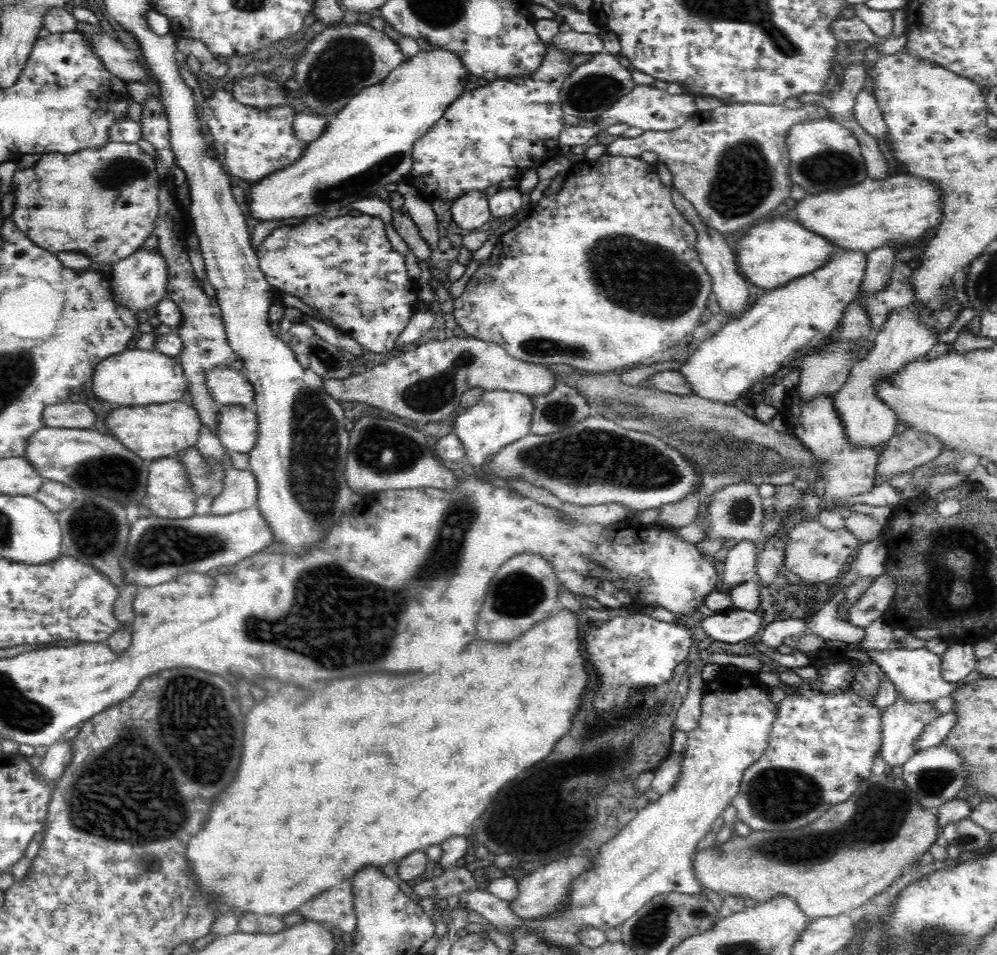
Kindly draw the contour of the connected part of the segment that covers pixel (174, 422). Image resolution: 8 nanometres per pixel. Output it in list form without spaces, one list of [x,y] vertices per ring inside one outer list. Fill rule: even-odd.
[[[185,400],[144,406],[121,406],[106,419],[112,436],[128,450],[148,461],[171,456],[198,443],[201,420],[196,409]]]

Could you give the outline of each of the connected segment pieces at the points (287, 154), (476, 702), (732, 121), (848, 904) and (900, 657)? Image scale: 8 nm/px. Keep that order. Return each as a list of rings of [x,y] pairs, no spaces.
[[[218,89],[213,92],[212,100],[204,102],[199,109],[209,138],[224,146],[223,169],[245,186],[296,164],[308,144],[293,133],[293,120],[299,109],[294,103],[254,108],[236,100],[232,92]]]
[[[559,607],[552,618],[540,622],[524,636],[508,644],[490,644],[484,640],[474,640],[448,668],[432,670],[430,674],[416,672],[408,676],[396,674],[372,674],[372,676],[352,676],[342,680],[316,680],[312,684],[288,684],[274,696],[260,700],[244,718],[244,748],[242,762],[236,772],[236,780],[232,780],[224,792],[216,796],[212,804],[210,820],[190,842],[184,856],[191,866],[195,885],[208,898],[217,904],[225,904],[237,914],[252,912],[256,915],[267,915],[282,919],[296,912],[304,902],[316,898],[322,892],[330,890],[340,881],[351,879],[358,870],[371,864],[383,867],[390,862],[408,856],[411,852],[425,850],[432,844],[441,844],[451,836],[468,836],[474,832],[474,820],[482,816],[482,812],[490,806],[492,797],[518,776],[518,772],[546,758],[556,740],[568,732],[572,724],[572,716],[580,706],[580,698],[584,692],[584,682],[588,680],[588,672],[584,666],[584,658],[580,648],[580,630],[578,618],[574,612]]]
[[[723,103],[712,110],[698,110],[688,122],[669,131],[645,130],[636,138],[619,136],[607,144],[607,152],[616,156],[640,156],[648,150],[656,152],[659,162],[666,165],[673,175],[671,189],[680,192],[694,205],[702,224],[720,232],[720,235],[728,235],[747,224],[751,225],[754,220],[765,217],[786,198],[790,198],[790,188],[793,184],[788,175],[790,158],[786,135],[793,124],[818,118],[833,119],[826,108],[818,104],[803,104],[797,109],[790,109],[784,103]]]
[[[888,771],[881,776],[871,775],[868,779],[859,783],[859,788],[856,793],[852,794],[848,800],[843,803],[832,805],[830,810],[827,810],[819,819],[807,824],[806,826],[795,828],[794,830],[773,830],[773,831],[756,831],[751,830],[747,836],[741,836],[733,833],[729,840],[724,843],[714,843],[712,846],[696,850],[693,855],[693,871],[695,877],[699,880],[700,884],[714,892],[723,895],[741,895],[749,896],[757,902],[768,902],[776,896],[788,896],[794,902],[798,903],[800,910],[810,919],[816,919],[822,916],[837,916],[844,913],[852,913],[854,910],[858,911],[859,908],[868,902],[875,894],[881,893],[887,886],[890,886],[894,879],[900,876],[904,868],[908,865],[915,864],[930,846],[936,840],[936,834],[940,829],[937,823],[937,807],[935,808],[922,808],[918,799],[912,794],[912,791],[905,785],[904,779],[895,778]]]
[[[893,647],[882,652],[873,651],[866,654],[880,666],[888,680],[894,684],[897,696],[901,696],[908,704],[934,703],[941,696],[951,695],[951,692],[961,687],[956,682],[943,680],[942,657],[933,654],[927,648],[908,650]]]

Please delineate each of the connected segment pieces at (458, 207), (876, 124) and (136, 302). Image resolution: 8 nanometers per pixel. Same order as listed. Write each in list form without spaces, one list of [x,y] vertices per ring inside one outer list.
[[[470,192],[453,202],[452,220],[456,226],[464,230],[482,227],[490,220],[491,212],[485,193]]]
[[[865,89],[858,92],[854,102],[854,117],[874,139],[887,143],[888,127],[872,92]]]
[[[143,246],[134,254],[118,260],[111,266],[111,292],[114,301],[124,309],[134,311],[154,307],[160,300],[167,298],[168,267],[165,258],[156,251],[148,251]]]

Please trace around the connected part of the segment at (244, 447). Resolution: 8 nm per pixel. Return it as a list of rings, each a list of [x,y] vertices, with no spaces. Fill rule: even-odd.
[[[226,404],[218,412],[216,434],[228,452],[249,453],[257,444],[258,419],[254,404]]]

